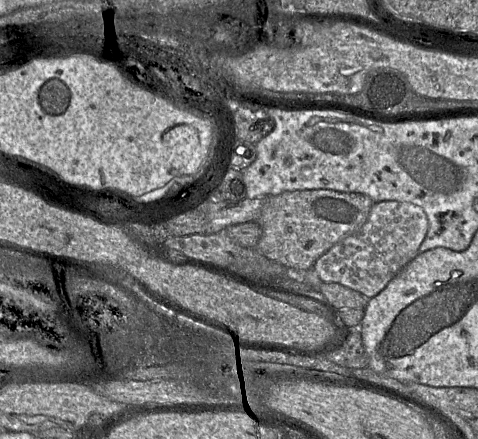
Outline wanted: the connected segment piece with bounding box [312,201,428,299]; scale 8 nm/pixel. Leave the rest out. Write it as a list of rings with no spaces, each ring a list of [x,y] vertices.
[[[384,201],[374,203],[366,223],[356,233],[344,238],[316,260],[314,271],[323,282],[338,283],[371,299],[419,254],[419,247],[428,231],[428,218],[422,208],[412,203]]]

